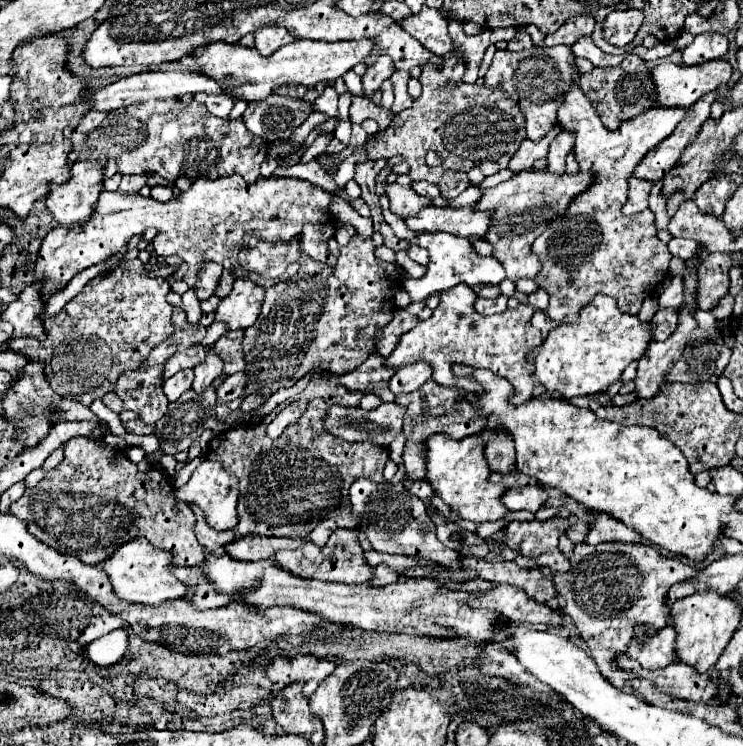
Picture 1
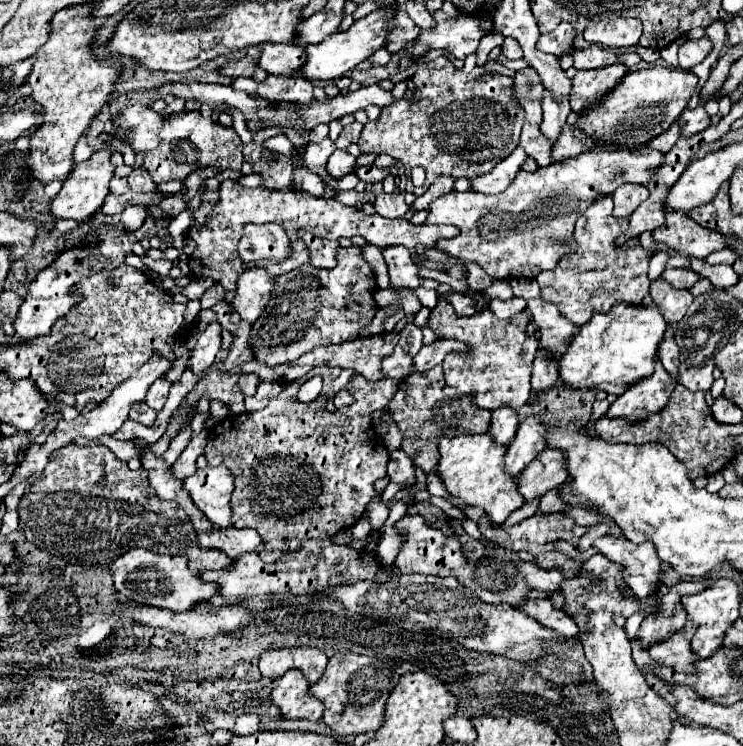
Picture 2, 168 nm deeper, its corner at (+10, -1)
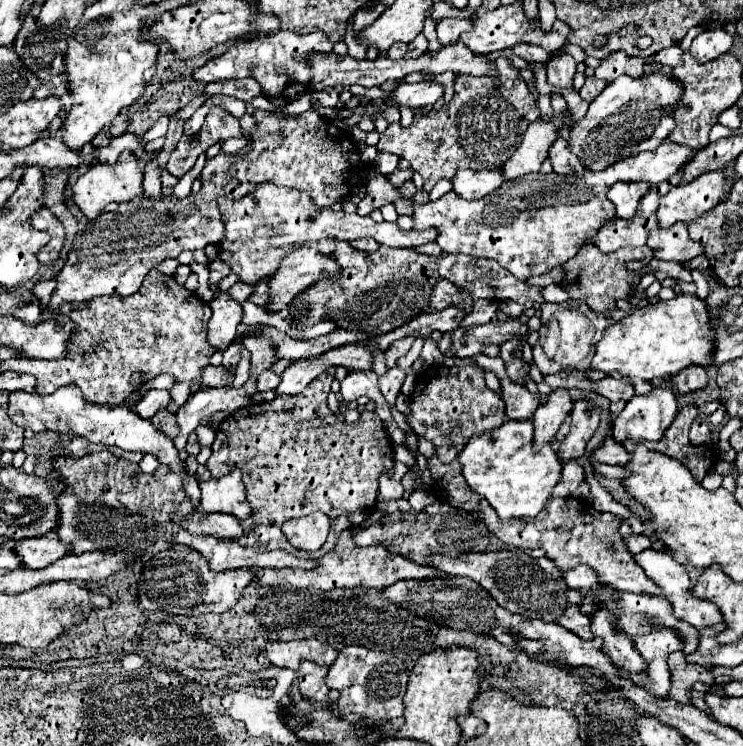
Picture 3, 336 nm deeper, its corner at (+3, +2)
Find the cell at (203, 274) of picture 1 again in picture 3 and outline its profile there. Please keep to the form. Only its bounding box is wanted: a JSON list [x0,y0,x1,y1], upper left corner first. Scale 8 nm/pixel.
[228,281,254,303]

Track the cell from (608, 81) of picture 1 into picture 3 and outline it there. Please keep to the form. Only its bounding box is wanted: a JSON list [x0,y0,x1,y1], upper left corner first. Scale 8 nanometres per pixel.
[578,67,606,101]

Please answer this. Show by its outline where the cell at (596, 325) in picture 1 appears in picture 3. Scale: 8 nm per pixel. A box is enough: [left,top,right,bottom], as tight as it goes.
[592,295,712,379]

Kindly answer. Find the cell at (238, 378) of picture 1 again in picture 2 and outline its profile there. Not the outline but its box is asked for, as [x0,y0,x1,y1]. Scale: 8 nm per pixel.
[239,374,261,396]

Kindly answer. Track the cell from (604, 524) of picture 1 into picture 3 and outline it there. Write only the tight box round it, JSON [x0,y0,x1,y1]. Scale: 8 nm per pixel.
[636,549,722,629]

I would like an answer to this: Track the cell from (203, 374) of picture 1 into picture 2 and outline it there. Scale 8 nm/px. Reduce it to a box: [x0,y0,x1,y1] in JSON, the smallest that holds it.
[191,322,221,374]

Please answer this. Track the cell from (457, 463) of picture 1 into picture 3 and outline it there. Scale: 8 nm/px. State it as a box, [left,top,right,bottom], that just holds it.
[458,421,562,521]

